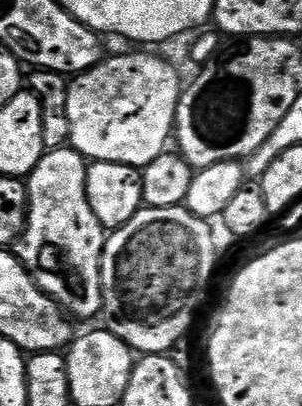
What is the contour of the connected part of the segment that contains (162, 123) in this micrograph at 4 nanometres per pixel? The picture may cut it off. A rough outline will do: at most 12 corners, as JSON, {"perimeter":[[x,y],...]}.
{"perimeter":[[135,50],[67,85],[70,147],[140,170],[173,136],[175,64]]}

